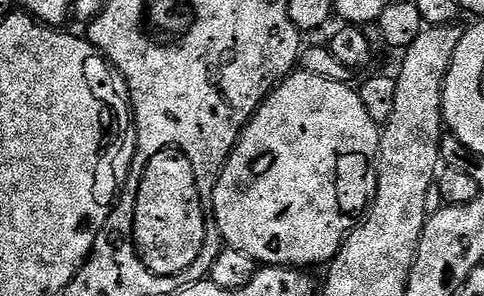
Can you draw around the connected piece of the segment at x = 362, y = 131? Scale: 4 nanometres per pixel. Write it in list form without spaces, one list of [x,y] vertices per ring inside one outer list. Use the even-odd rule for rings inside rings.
[[[307,72],[289,74],[265,98],[255,116],[244,127],[244,131],[240,133],[240,139],[236,142],[236,147],[232,149],[232,154],[228,157],[228,163],[216,178],[216,187],[210,205],[214,208],[214,221],[220,229],[221,239],[231,249],[246,252],[246,256],[250,256],[257,264],[264,266],[309,268],[308,266],[322,265],[323,267],[331,263],[340,251],[340,245],[352,233],[357,223],[365,217],[372,199],[376,197],[376,157],[380,155],[380,131],[381,127],[377,126],[374,120],[370,120],[359,93],[349,83],[326,80],[322,76],[314,76]]]

